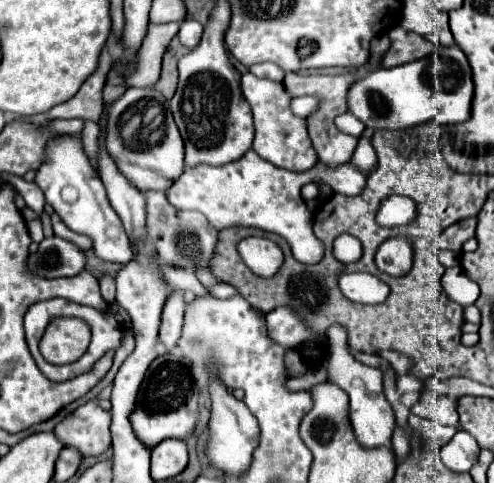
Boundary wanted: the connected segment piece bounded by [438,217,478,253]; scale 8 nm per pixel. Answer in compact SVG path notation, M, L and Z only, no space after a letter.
M470 217L470 219L466 219L466 221L458 221L458 223L450 225L450 229L444 229L444 231L438 235L438 247L460 253L460 251L462 251L462 245L464 245L468 239L474 237L476 223L478 223L478 219L476 219L476 217Z

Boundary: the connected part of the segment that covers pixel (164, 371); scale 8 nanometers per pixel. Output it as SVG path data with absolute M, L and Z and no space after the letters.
M170 353L156 357L146 371L134 411L130 415L130 425L136 437L148 449L152 449L164 439L186 439L194 431L196 421L198 421L198 387L192 375L192 365L190 363L186 365L184 359L176 359Z

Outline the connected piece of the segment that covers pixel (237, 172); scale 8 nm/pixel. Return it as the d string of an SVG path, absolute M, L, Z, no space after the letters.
M250 149L242 159L222 167L198 165L194 169L186 169L182 177L178 177L178 181L174 181L174 185L166 191L166 197L176 209L200 211L218 231L226 227L256 227L276 233L288 241L294 259L300 263L318 263L324 255L324 245L314 237L314 215L306 209L304 199L300 197L300 187L310 181L324 181L342 195L358 195L366 185L366 175L354 169L350 163L336 169L316 163L310 171L292 173L286 169L276 169Z

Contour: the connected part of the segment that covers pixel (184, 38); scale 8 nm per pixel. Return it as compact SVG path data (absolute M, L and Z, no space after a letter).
M184 19L180 23L180 31L178 31L178 39L182 41L184 47L188 49L194 49L198 43L200 43L200 37L202 37L202 29L204 25L194 21L194 19Z

